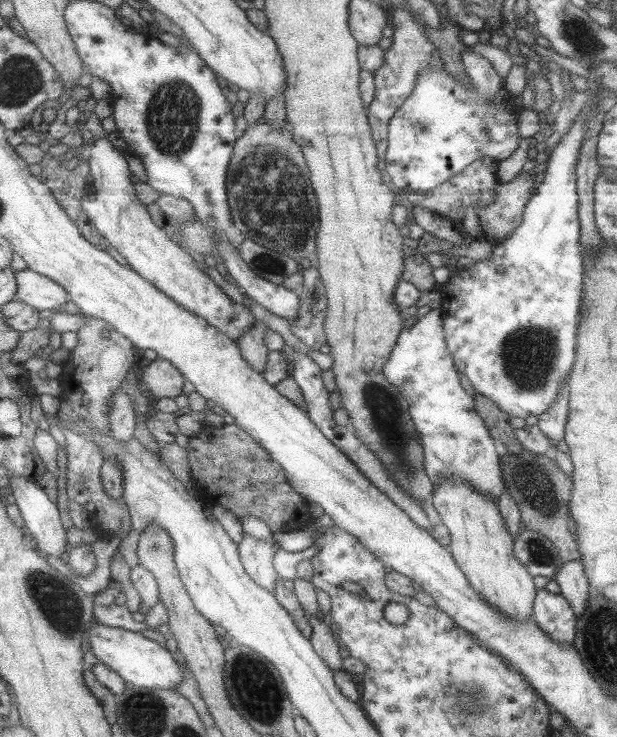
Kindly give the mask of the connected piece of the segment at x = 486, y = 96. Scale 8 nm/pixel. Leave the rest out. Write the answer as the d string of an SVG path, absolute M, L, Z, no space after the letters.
M461 51L460 59L467 81L457 81L443 66L425 67L411 96L395 113L390 122L390 144L388 149L388 171L393 182L410 195L427 193L441 182L450 180L462 172L470 162L489 156L496 162L511 156L519 145L517 133L518 109L509 109L509 103L499 103L503 86L491 62L472 51Z

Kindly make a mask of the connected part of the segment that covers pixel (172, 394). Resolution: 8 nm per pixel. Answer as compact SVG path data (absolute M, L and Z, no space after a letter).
M156 358L143 369L142 381L152 394L161 398L175 398L183 394L186 377L169 360Z

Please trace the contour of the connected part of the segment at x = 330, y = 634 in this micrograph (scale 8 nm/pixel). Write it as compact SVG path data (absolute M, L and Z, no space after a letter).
M310 615L310 622L313 624L313 636L311 642L314 648L325 659L325 662L335 671L343 670L343 656L339 650L339 640L335 640L336 629L334 626L327 626L325 622L317 620L315 615Z

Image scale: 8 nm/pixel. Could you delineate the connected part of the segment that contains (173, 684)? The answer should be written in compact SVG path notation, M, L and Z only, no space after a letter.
M98 621L96 625L92 624L87 638L97 662L110 666L133 685L177 691L177 686L185 680L183 665L177 661L175 654L169 652L159 641L147 638L142 632L114 628Z

